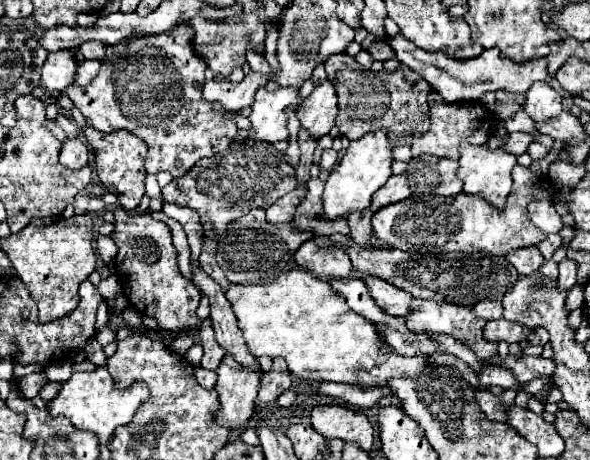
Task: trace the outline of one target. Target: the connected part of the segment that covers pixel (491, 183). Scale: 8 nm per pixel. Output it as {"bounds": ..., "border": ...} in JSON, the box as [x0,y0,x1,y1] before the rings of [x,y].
{"bounds":[457,143,517,207],"border":[[[461,143],[461,159],[457,177],[463,179],[465,193],[479,193],[483,195],[493,207],[503,207],[505,199],[511,191],[511,169],[517,165],[517,157],[505,149],[489,149],[487,145],[469,145]]]}

